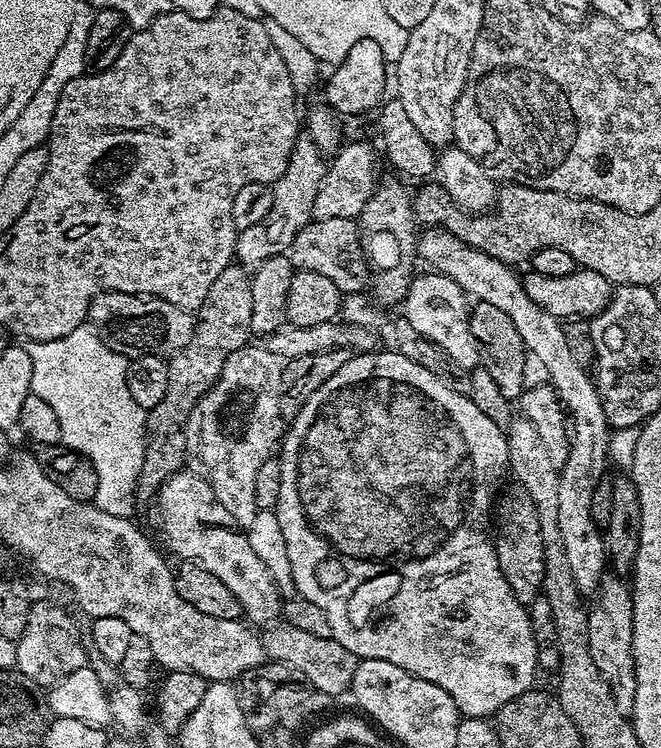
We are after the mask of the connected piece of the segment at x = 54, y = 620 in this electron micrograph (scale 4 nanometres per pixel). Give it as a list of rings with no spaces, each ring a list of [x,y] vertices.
[[[37,599],[35,603],[33,603],[32,609],[30,610],[30,618],[26,618],[26,630],[24,633],[20,635],[19,640],[15,641],[17,648],[17,660],[15,667],[22,673],[25,678],[28,679],[33,685],[41,686],[40,684],[44,684],[43,686],[51,686],[57,684],[62,678],[66,678],[70,674],[74,674],[74,670],[78,670],[79,668],[85,667],[86,660],[84,660],[84,644],[86,648],[86,640],[80,637],[80,632],[76,629],[76,624],[72,621],[72,616],[67,612],[64,608],[59,608],[58,605],[55,604],[52,600],[39,600]]]

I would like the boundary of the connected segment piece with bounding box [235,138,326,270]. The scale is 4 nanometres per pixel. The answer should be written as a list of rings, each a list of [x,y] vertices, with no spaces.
[[[297,139],[288,159],[288,196],[282,197],[281,200],[279,197],[273,203],[270,214],[262,222],[242,230],[236,237],[235,259],[243,267],[254,270],[259,264],[266,262],[266,258],[285,255],[291,249],[298,230],[302,230],[313,219],[312,203],[318,194],[318,186],[322,186],[325,171],[326,156],[320,151],[320,147],[310,139]]]

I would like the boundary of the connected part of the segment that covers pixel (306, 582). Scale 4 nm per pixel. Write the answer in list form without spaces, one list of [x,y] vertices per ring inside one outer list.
[[[377,350],[363,354],[352,354],[333,376],[326,378],[326,382],[322,382],[322,386],[318,386],[318,390],[314,390],[314,394],[310,394],[306,406],[302,406],[302,410],[287,425],[284,439],[278,449],[278,460],[279,456],[280,485],[276,488],[274,511],[278,518],[278,525],[282,528],[283,541],[286,542],[286,553],[290,560],[290,571],[293,574],[293,586],[301,597],[314,602],[326,614],[327,621],[330,622],[332,639],[342,642],[342,646],[346,646],[346,650],[350,650],[350,654],[354,654],[360,660],[394,662],[394,666],[402,666],[402,670],[406,670],[426,682],[434,682],[434,686],[442,686],[442,690],[446,690],[446,694],[450,694],[450,698],[454,698],[454,706],[460,712],[461,717],[464,718],[495,717],[496,711],[502,706],[506,706],[506,702],[518,698],[535,685],[532,683],[535,682],[536,676],[538,677],[538,665],[536,663],[536,647],[534,646],[534,630],[530,626],[526,605],[515,597],[514,590],[511,589],[510,583],[499,568],[496,546],[493,543],[493,537],[490,535],[490,513],[493,511],[494,497],[498,492],[496,487],[499,486],[500,479],[506,476],[509,471],[508,438],[505,429],[498,427],[494,422],[490,422],[490,418],[486,418],[486,414],[482,414],[482,410],[478,410],[478,406],[474,406],[474,402],[469,396],[452,390],[445,381],[440,380],[430,370],[426,370],[425,367],[418,366],[409,358],[403,357],[397,350],[391,350],[391,352]]]

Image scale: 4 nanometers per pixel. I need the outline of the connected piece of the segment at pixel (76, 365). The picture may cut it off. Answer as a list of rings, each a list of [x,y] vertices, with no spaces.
[[[81,326],[57,340],[29,340],[26,347],[33,362],[31,393],[49,404],[58,418],[61,427],[61,441],[66,448],[80,452],[95,468],[98,476],[98,490],[93,503],[115,517],[131,517],[132,504],[136,502],[133,494],[137,478],[141,474],[145,460],[147,440],[147,411],[134,401],[127,384],[127,357],[110,350],[100,340],[95,328]]]

